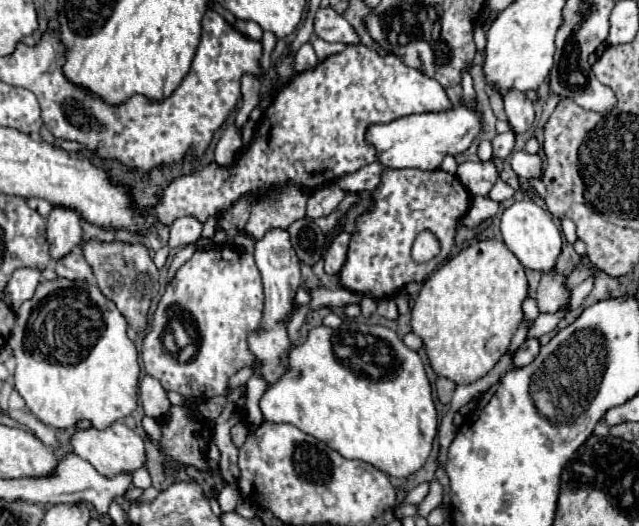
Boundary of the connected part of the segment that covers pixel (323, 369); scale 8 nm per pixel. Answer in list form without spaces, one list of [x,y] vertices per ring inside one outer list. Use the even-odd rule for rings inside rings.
[[[344,319],[338,329],[324,325],[310,329],[306,341],[290,351],[284,375],[264,391],[260,411],[266,421],[296,425],[304,433],[330,445],[342,457],[366,461],[386,475],[400,479],[406,479],[424,465],[438,429],[432,389],[418,353],[408,349],[388,327],[350,319]]]

